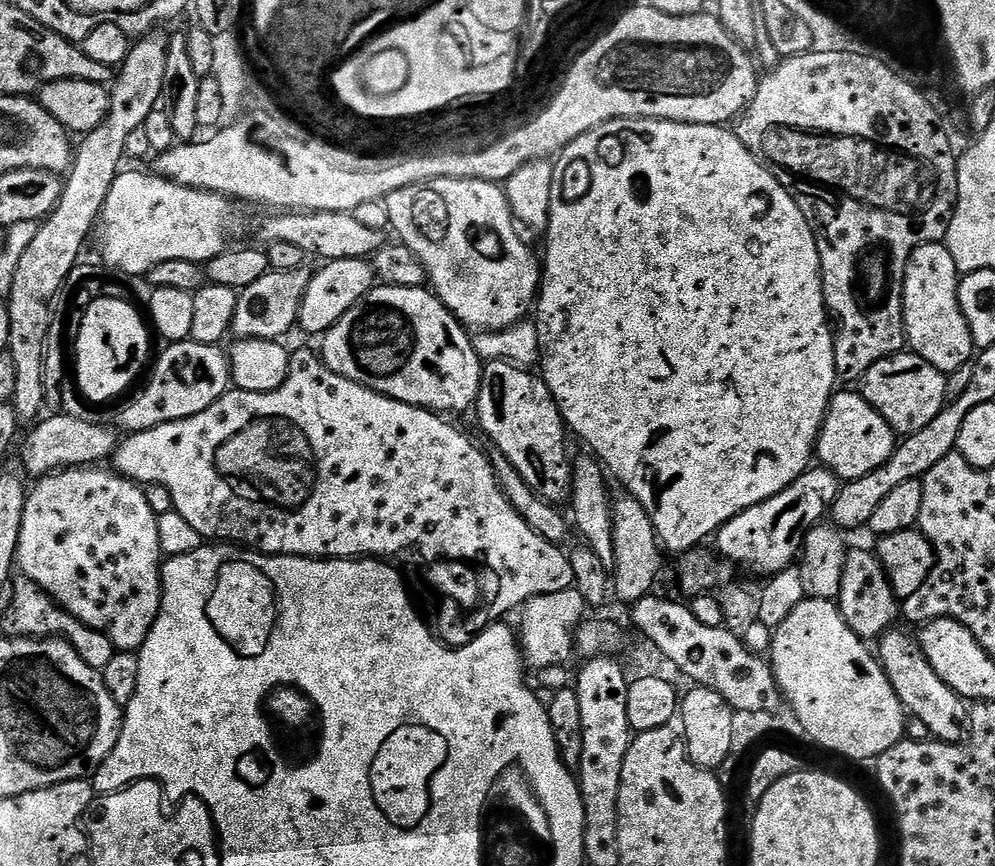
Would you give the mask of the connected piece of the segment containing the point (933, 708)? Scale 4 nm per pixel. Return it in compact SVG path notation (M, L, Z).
M889 630L878 640L878 645L880 644L878 659L884 668L884 673L888 676L888 681L894 686L905 709L911 715L913 712L920 719L920 724L928 731L925 733L929 737L945 740L948 744L959 743L966 736L966 725L970 715L969 705L934 672L933 666L930 666L930 662L927 661L926 654L917 644L917 637L896 631Z

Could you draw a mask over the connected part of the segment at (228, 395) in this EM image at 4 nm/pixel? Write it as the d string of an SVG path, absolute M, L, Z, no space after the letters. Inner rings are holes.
M300 348L293 351L288 357L288 377L278 390L273 392L241 392L229 390L225 392L214 406L202 410L202 414L194 414L178 422L166 422L162 426L154 426L145 432L133 432L121 439L115 453L115 471L128 479L136 481L141 486L161 484L170 490L170 498L175 512L182 514L194 530L198 530L201 538L212 542L231 542L237 546L247 546L257 552L273 556L276 552L284 552L287 556L305 556L320 552L362 552L362 551L395 551L396 548L406 547L408 544L418 542L424 549L435 553L449 553L452 556L483 557L495 573L499 575L494 587L497 594L498 605L496 610L512 614L536 595L554 594L555 591L564 591L573 587L572 561L567 551L563 552L560 546L553 541L543 540L537 532L530 530L530 526L500 489L496 472L492 468L489 453L484 453L466 433L452 424L447 424L443 415L426 408L415 408L413 404L403 404L391 400L380 392L370 390L358 382L350 382L350 378L342 378L334 374L315 351Z

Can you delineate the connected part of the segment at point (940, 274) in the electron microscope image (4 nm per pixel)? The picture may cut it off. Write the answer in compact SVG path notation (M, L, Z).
M947 243L919 244L910 254L907 264L903 265L903 270L907 347L945 374L969 364L974 356L974 345L970 326L966 326L966 318L958 302L960 276Z

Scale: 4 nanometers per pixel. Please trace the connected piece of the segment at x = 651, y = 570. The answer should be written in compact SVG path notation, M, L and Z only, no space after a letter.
M622 495L620 501L618 499L611 505L613 520L613 548L614 558L616 559L616 571L614 579L616 579L616 596L620 600L625 600L628 606L636 603L643 596L651 593L656 587L656 579L660 576L660 552L662 553L662 545L657 537L656 528L652 525L652 519L646 514L646 510L638 503L632 495Z

